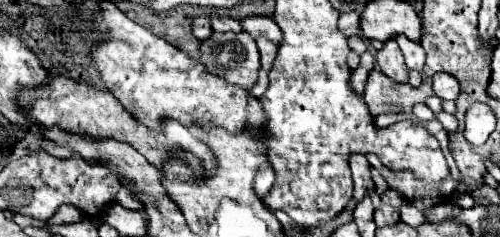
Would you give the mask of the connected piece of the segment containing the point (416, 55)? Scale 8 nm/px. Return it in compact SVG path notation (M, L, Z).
M396 37L402 53L404 53L404 59L406 59L406 65L408 69L416 69L416 71L422 71L424 67L424 61L426 61L426 51L422 49L420 43L416 41L408 41L406 37Z

